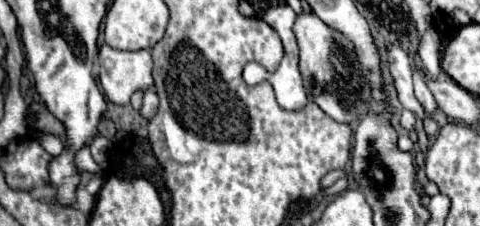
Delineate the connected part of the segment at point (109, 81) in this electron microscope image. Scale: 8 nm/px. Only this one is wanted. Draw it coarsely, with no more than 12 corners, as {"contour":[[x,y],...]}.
{"contour":[[99,48],[99,82],[113,104],[153,86],[149,50]]}

